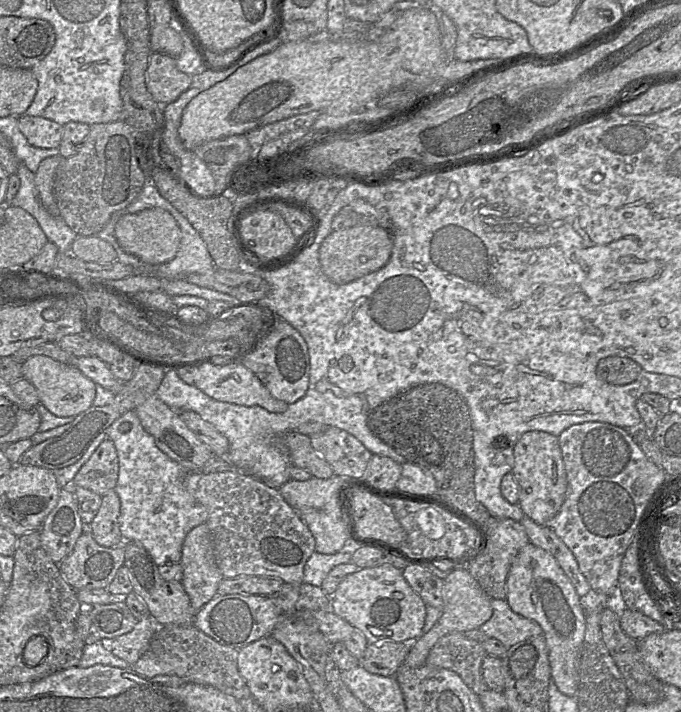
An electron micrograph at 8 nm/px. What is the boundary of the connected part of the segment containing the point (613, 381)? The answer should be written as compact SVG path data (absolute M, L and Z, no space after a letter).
M608 356L597 365L598 377L611 385L626 385L633 382L643 368L628 357Z

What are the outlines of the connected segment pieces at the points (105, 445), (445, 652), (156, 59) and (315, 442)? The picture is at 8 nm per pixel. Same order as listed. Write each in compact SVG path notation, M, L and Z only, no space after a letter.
M107 438L78 471L72 485L103 496L115 489L118 476L117 451L113 441Z
M453 632L443 636L429 652L426 663L430 666L455 672L463 682L476 694L488 690L481 674L481 664L487 656L482 644L468 639L463 632Z
M162 52L150 54L146 84L156 102L167 105L175 101L191 83L192 76L178 69L176 58Z
M328 427L324 432L309 437L313 449L331 466L334 475L351 478L360 478L366 475L372 453L351 434L336 427Z

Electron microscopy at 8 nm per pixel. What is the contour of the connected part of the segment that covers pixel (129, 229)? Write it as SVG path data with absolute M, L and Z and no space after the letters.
M162 208L122 215L115 226L115 236L124 251L152 265L171 261L176 256L181 242L181 232L176 220Z

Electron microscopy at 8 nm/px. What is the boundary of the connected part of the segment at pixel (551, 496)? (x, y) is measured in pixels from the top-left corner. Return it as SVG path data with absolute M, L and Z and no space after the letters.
M534 430L534 431L525 432L524 434L521 435L519 440L514 445L513 455L514 455L514 463L513 463L511 473L518 485L517 504L519 505L519 507L521 508L521 510L525 516L529 517L531 520L535 521L536 523L538 523L540 525L547 526L547 522L549 520L551 520L558 513L558 511L565 499L565 494L566 494L566 489L567 489L567 477L566 477L565 467L564 467L564 463L563 463L563 459L562 459L561 449L559 446L558 437L556 437L555 435L552 435L548 432L544 432L544 431Z

